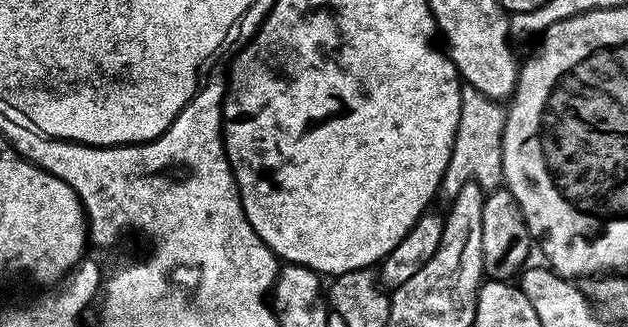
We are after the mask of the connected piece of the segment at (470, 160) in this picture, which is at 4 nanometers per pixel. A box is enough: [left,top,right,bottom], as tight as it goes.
[439,86,507,205]

